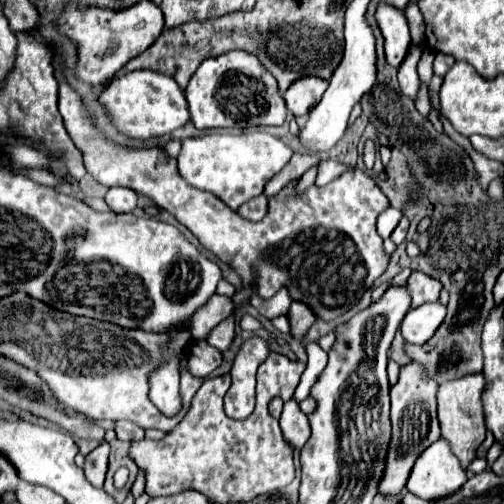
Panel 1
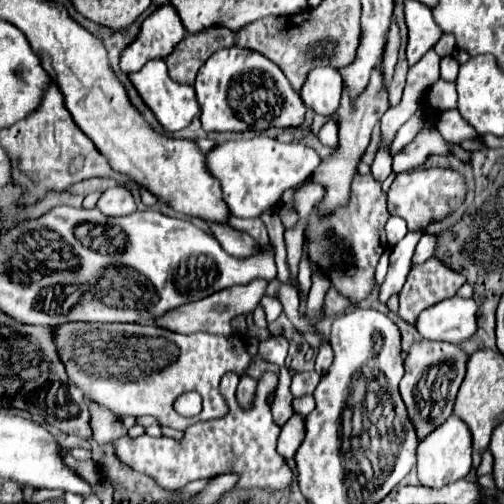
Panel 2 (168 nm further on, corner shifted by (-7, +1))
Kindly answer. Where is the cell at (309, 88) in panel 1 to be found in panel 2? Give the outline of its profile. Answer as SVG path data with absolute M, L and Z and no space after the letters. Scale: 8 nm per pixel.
M315 68L303 84L301 98L303 102L321 116L331 116L339 108L343 78L335 68Z

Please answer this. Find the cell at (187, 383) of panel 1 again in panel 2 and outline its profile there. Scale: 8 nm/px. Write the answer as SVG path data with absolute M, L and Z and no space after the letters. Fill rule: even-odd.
M73 322L55 328L55 338L67 374L89 400L107 406L119 416L155 416L161 426L177 430L201 420L223 418L229 408L219 394L221 376L225 372L247 374L253 362L247 352L247 338L241 334L177 334L157 326ZM183 392L197 392L203 398L201 414L183 418L175 412L173 402Z

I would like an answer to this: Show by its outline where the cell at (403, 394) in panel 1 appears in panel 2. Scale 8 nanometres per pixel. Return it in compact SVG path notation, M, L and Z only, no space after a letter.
M419 340L411 346L407 358L405 358L405 376L399 384L399 392L403 396L403 402L407 406L407 412L417 428L419 438L425 438L441 426L445 418L451 416L457 390L465 378L465 362L467 362L465 350L451 342L437 342L437 340Z

